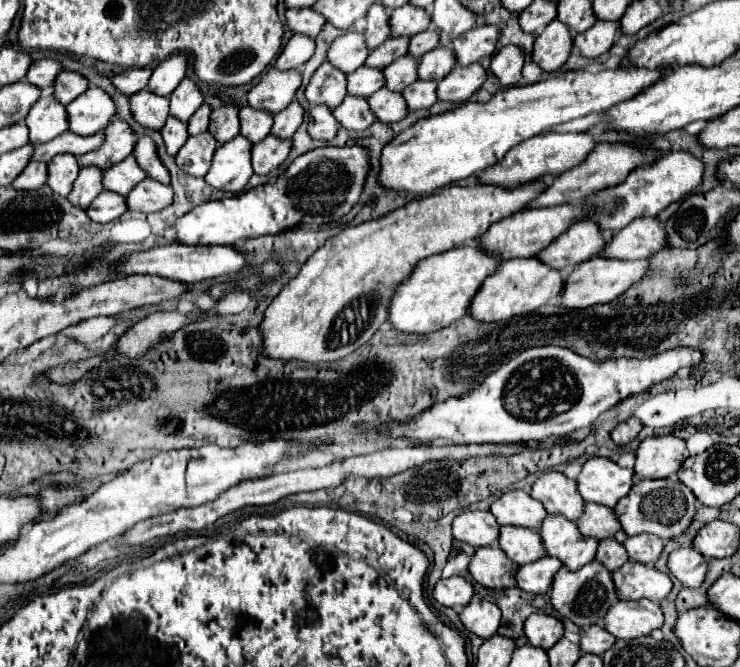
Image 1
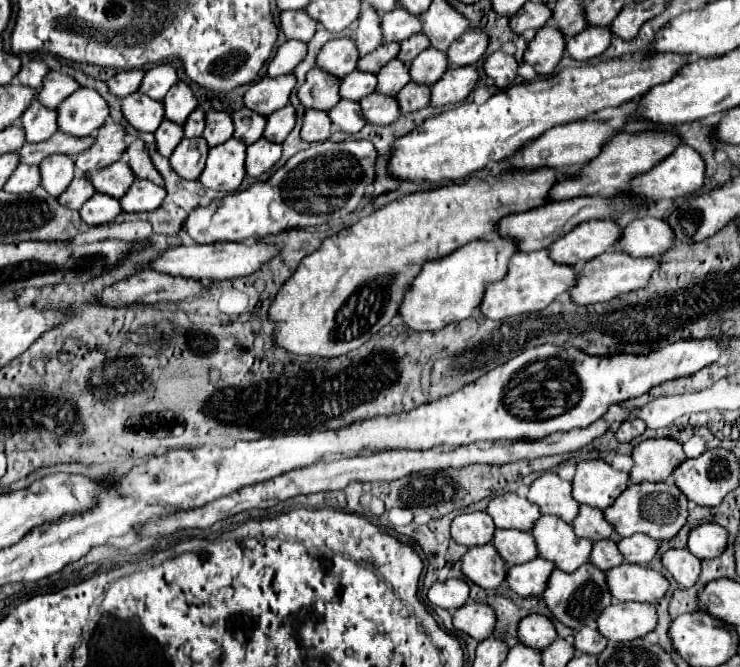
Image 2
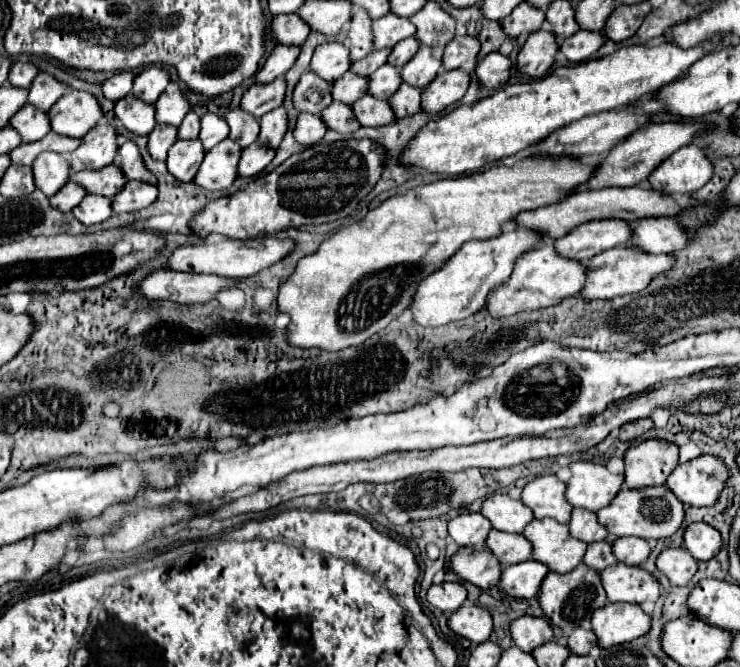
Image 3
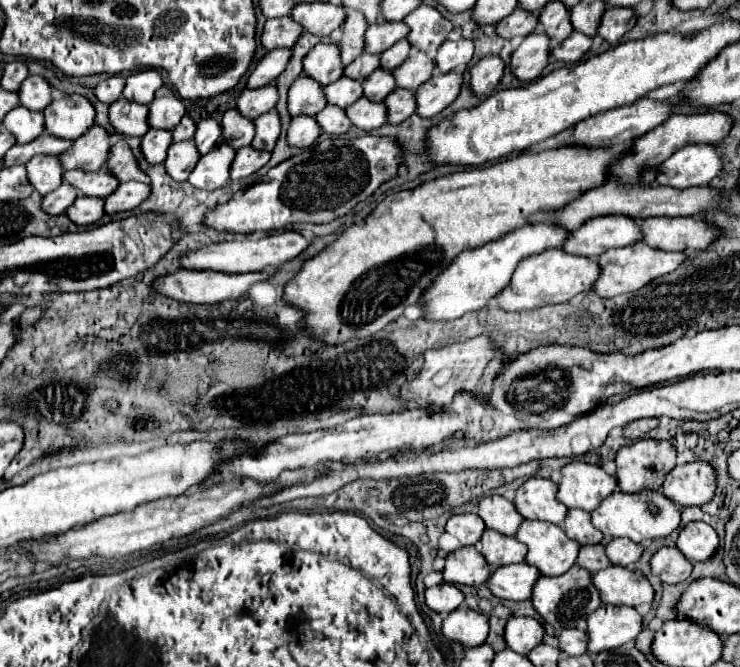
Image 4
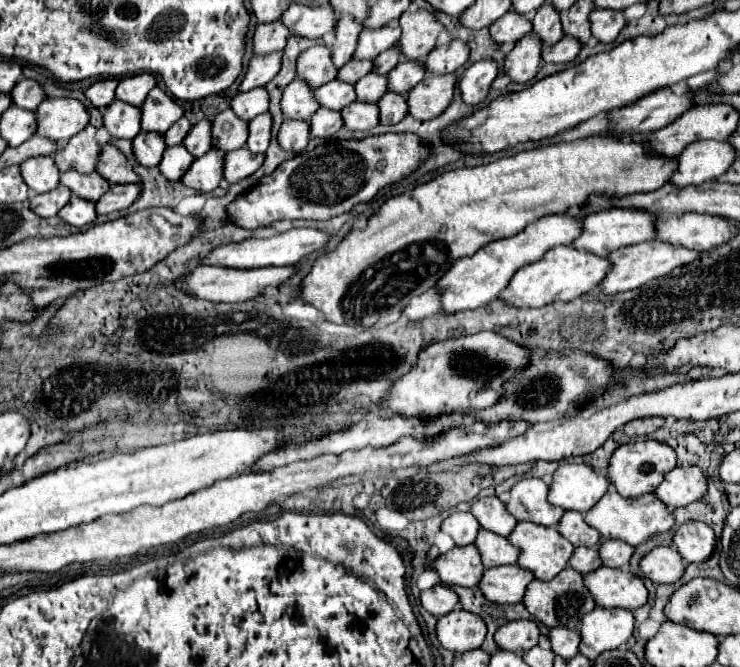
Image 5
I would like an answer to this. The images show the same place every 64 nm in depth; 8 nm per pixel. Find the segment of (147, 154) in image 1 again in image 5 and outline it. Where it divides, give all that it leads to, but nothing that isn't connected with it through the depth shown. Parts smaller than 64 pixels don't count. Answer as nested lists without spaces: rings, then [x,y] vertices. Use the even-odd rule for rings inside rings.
[[[110,144],[102,146],[98,162],[96,162],[96,172],[102,178],[106,178],[110,184],[128,184],[128,182],[138,184],[136,172],[128,170],[126,158],[122,156],[122,152]]]

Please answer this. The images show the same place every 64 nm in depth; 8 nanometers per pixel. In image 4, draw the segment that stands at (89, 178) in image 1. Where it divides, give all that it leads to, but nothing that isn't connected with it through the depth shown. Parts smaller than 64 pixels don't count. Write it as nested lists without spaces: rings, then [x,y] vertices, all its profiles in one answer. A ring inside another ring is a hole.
[[[62,182],[54,192],[42,196],[42,210],[52,216],[64,214],[64,210],[72,204],[72,200],[76,200],[76,196],[78,196],[76,188]]]

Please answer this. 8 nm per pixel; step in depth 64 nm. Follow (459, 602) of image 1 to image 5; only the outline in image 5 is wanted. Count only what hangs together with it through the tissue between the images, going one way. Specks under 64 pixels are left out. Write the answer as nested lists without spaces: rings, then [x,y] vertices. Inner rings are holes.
[[[436,584],[434,588],[424,590],[420,594],[420,604],[424,610],[428,610],[436,618],[440,618],[454,610],[454,606],[458,604],[458,596],[452,592],[452,588],[444,586],[444,584]]]

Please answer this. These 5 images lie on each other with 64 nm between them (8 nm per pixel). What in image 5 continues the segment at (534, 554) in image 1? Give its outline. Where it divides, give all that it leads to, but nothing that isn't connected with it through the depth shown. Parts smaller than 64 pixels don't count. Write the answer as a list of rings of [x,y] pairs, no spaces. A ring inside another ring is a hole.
[[[480,528],[478,536],[474,540],[474,546],[478,548],[482,564],[486,568],[516,564],[516,548],[512,548],[512,544],[508,544],[506,538],[496,536],[494,532],[488,532],[488,530]]]

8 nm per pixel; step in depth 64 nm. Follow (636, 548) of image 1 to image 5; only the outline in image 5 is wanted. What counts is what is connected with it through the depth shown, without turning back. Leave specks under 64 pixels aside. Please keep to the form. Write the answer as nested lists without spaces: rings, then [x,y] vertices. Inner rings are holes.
[[[606,540],[604,544],[600,544],[598,552],[600,552],[602,566],[608,566],[608,568],[626,568],[634,548],[624,544],[624,542],[620,542],[620,540]]]

